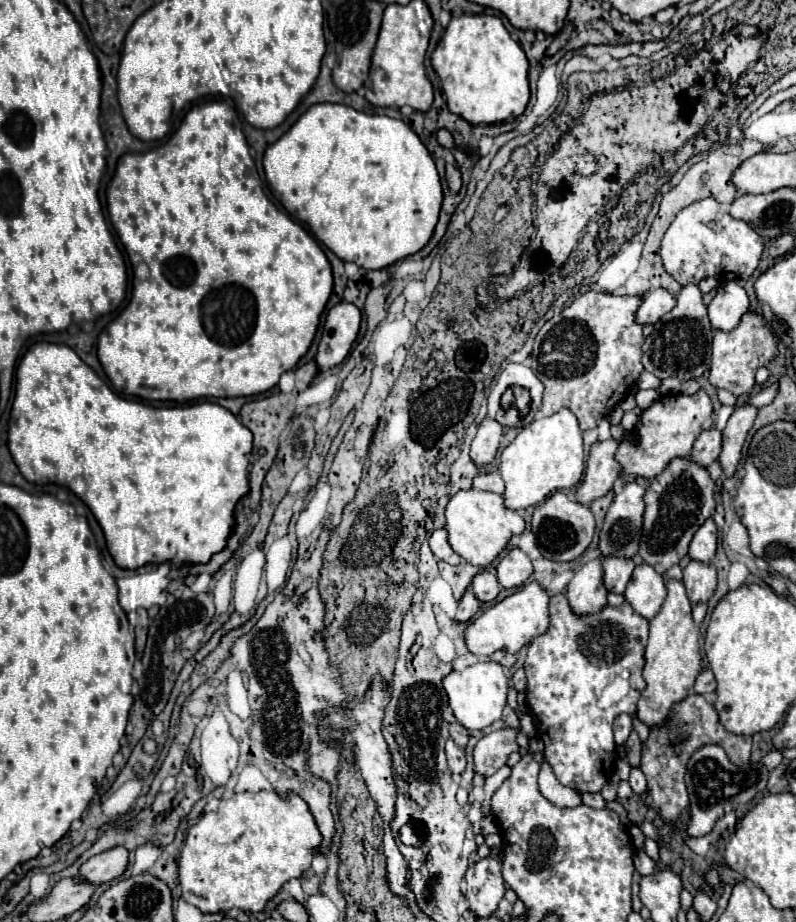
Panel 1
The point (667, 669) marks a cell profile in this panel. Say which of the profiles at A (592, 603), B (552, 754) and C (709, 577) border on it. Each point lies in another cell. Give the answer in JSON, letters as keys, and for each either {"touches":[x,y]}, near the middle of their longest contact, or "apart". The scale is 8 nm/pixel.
{"A":"apart","B":{"touches":[643,667]},"C":{"touches":[686,591]}}

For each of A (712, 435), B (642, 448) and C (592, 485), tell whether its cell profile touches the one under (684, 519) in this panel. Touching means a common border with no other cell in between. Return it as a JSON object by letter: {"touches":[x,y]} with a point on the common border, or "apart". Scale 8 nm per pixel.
{"A":{"touches":[696,462]},"B":{"touches":[668,463]},"C":"apart"}

